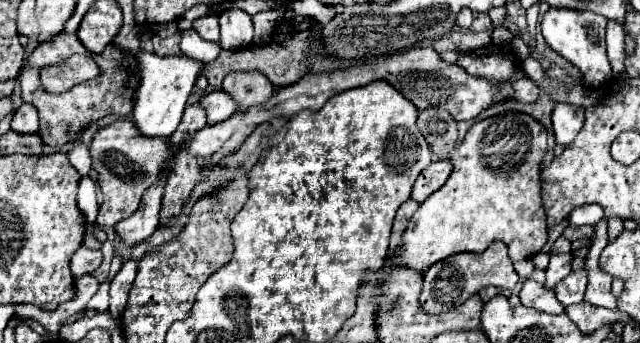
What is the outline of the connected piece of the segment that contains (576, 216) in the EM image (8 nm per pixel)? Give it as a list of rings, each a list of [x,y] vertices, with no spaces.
[[[590,204],[590,206],[575,208],[574,212],[570,214],[570,224],[574,226],[584,226],[587,223],[596,224],[596,222],[591,222],[591,220],[594,220],[594,216],[598,218],[598,214],[600,214],[600,220],[602,220],[604,212],[602,212],[602,208],[600,208],[598,204]]]

